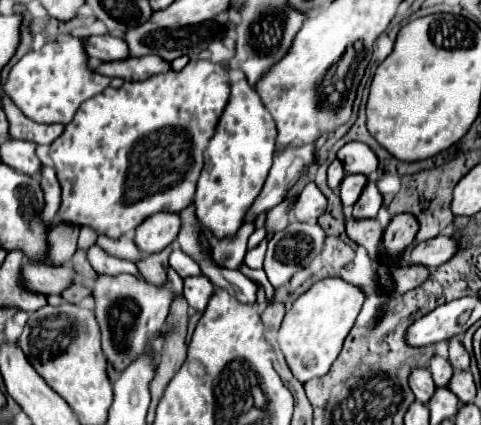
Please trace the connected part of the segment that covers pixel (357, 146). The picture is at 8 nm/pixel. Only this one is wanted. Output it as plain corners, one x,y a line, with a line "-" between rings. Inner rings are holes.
348,142
338,150
338,160
344,166
346,174
372,174
378,168
374,152
364,142

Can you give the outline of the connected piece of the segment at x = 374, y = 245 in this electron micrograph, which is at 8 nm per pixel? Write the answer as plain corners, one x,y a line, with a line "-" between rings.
346,216
344,218
344,226
346,226
346,234
348,234
348,238
350,240
354,240
356,244
360,244
360,246
364,246
366,250
368,250
368,254
372,256
372,260
374,260
374,256
378,256
378,240
382,240
382,228
380,228
380,222
376,220
376,218
364,218
364,220
358,220
358,218
354,218
354,216

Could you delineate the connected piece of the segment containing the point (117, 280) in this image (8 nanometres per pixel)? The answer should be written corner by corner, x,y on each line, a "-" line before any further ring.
168,270
166,286
158,288
146,280
138,280
130,274
122,276
98,276
94,282
94,312
102,330
102,350
116,372
124,370
138,356
152,352
152,342
158,338
170,304
176,294
182,292
182,278
176,270

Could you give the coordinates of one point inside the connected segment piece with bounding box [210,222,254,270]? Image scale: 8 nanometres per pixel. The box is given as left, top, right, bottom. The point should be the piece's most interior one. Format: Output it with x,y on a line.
228,253

